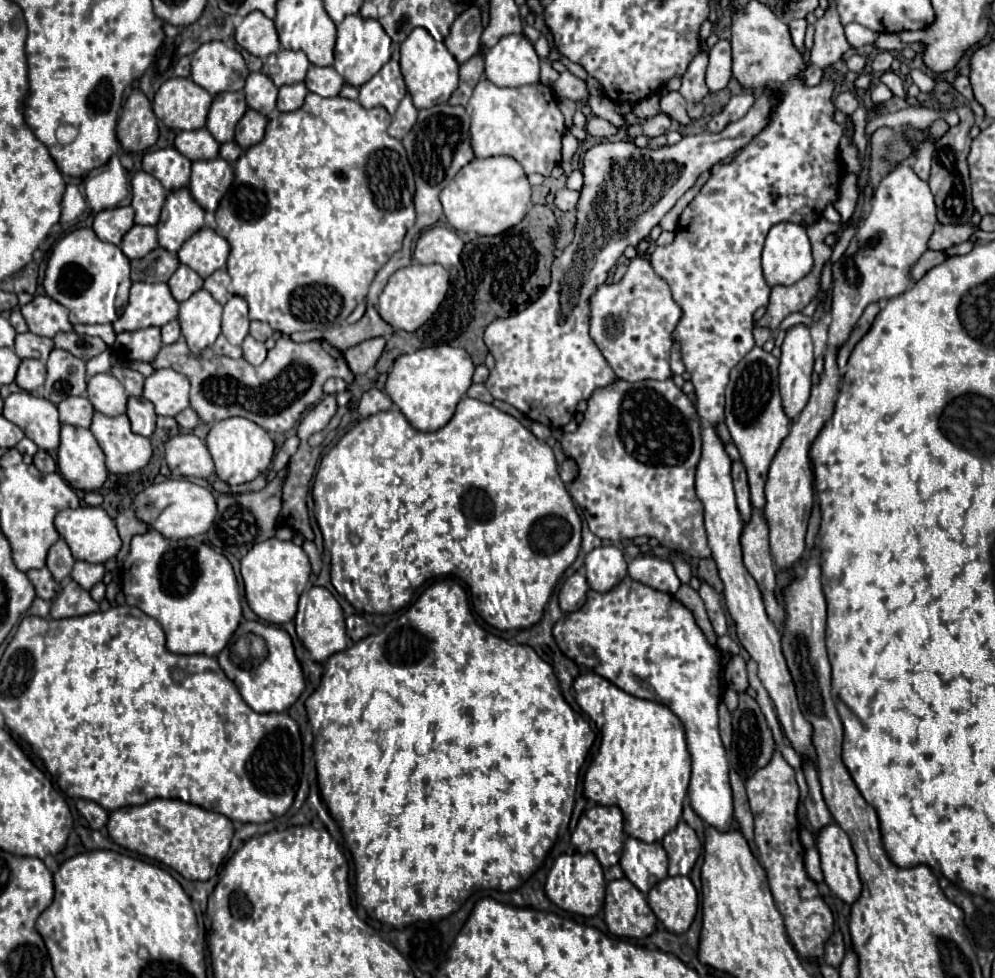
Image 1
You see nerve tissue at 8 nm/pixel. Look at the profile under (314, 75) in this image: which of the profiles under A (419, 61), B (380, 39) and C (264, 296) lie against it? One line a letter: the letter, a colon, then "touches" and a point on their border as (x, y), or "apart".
A: apart
B: touches (339, 74)
C: touches (322, 96)

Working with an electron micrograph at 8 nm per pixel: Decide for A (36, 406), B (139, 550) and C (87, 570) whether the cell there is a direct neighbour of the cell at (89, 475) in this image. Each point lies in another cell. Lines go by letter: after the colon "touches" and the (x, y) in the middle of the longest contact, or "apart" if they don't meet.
A: touches (59, 437)
B: apart
C: apart

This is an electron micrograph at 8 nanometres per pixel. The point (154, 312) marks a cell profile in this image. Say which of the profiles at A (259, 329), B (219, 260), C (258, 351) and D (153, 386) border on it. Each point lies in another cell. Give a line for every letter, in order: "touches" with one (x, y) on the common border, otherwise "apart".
A: apart
B: apart
C: apart
D: apart

